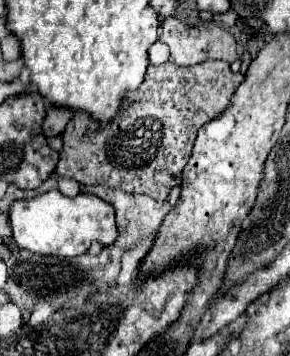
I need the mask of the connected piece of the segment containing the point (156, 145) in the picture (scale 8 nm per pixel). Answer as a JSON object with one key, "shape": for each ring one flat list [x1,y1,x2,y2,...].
{"shape":[[208,60,188,68,176,66,172,62,160,66,148,66,144,84,136,92,126,96,126,104,120,108,120,112,114,116,112,122,96,126,86,116,80,114,72,116,72,120,68,122,62,134,64,148,60,152,56,176,68,176,82,184,104,184,104,186,120,188,124,192,146,194,160,202,168,200,170,190,174,186,180,186,182,170,192,154,192,146,198,130,220,110,226,108,236,86,242,80,244,76,240,72,234,74,230,70,230,64,222,60]]}

